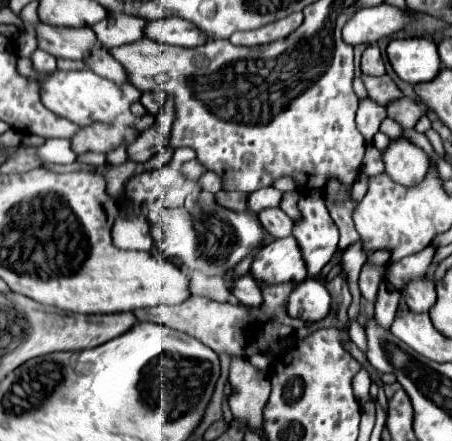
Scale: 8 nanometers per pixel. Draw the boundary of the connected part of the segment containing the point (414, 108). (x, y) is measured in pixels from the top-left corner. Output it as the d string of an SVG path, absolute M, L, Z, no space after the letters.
M403 96L399 100L393 100L391 104L385 106L387 116L393 118L397 124L401 124L403 128L413 128L415 122L425 114L425 106L415 104L411 98Z

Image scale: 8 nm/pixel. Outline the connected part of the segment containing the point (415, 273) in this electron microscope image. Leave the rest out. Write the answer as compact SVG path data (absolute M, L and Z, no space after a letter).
M429 246L427 250L421 250L409 258L403 258L401 262L393 264L391 270L387 272L387 282L393 284L397 290L401 290L411 280L423 278L429 264L433 262L433 256L435 256L435 248Z

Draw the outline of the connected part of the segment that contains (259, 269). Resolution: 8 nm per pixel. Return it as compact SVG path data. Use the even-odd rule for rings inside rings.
M293 236L273 240L259 250L251 264L251 276L267 284L301 282L307 278L307 264Z

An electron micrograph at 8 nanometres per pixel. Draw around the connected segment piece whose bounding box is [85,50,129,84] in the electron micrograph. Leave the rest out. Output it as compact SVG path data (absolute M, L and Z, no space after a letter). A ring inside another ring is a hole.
M95 50L91 54L91 60L85 60L85 64L99 76L115 82L115 84L125 84L127 80L127 72L123 68L123 64L119 64L119 60L115 60L107 50Z

